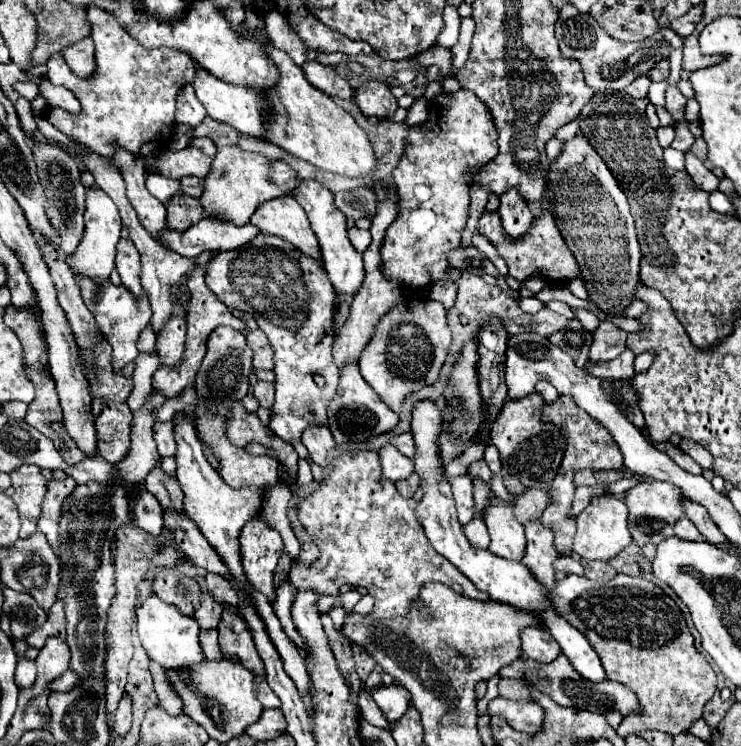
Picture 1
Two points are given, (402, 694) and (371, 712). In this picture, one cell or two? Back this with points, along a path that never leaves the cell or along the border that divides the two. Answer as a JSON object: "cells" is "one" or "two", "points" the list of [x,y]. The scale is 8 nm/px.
{"cells":"two","points":[[364,690],[373,698],[373,701],[377,703],[379,709],[381,709],[381,711],[387,716],[387,719],[392,724]]}

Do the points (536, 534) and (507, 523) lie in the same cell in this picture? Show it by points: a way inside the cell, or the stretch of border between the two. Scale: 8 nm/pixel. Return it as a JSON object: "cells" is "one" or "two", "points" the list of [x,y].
{"cells":"two","points":[[521,560],[523,558],[526,547],[526,535],[524,532],[524,524]]}

